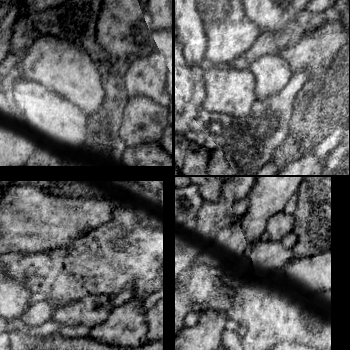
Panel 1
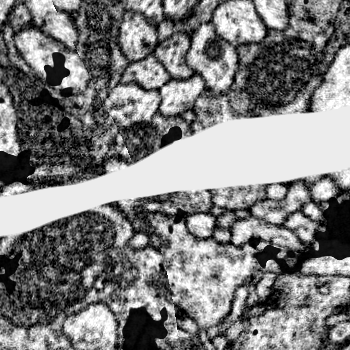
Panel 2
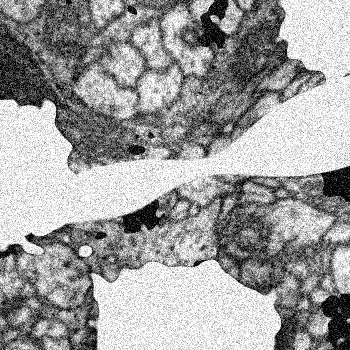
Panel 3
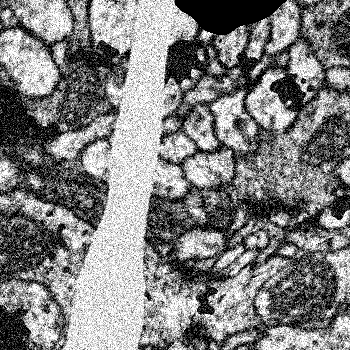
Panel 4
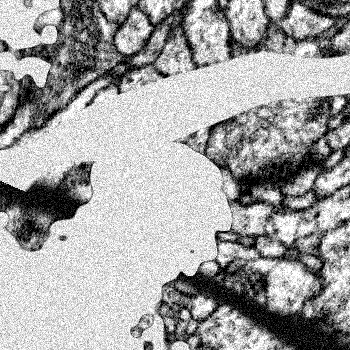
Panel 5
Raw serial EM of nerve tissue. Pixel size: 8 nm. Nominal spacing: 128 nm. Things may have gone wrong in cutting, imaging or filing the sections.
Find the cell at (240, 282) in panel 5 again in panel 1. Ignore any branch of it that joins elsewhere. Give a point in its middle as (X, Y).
(320, 273)

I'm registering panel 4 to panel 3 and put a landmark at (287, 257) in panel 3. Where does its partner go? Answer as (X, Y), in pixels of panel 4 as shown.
(347, 315)

